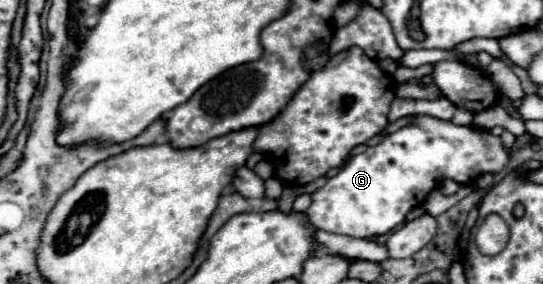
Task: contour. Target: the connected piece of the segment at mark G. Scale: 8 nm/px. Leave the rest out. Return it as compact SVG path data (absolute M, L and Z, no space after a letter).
M415 114L413 120L397 132L385 136L379 144L367 146L361 154L351 156L345 166L327 180L327 184L311 194L311 206L303 212L309 226L333 234L351 238L367 238L373 234L387 234L405 222L411 208L421 206L427 194L441 186L443 180L451 178L459 184L473 184L481 174L497 174L509 160L509 150L503 148L501 140L489 130L473 126L457 126L447 120L439 120L425 114Z

